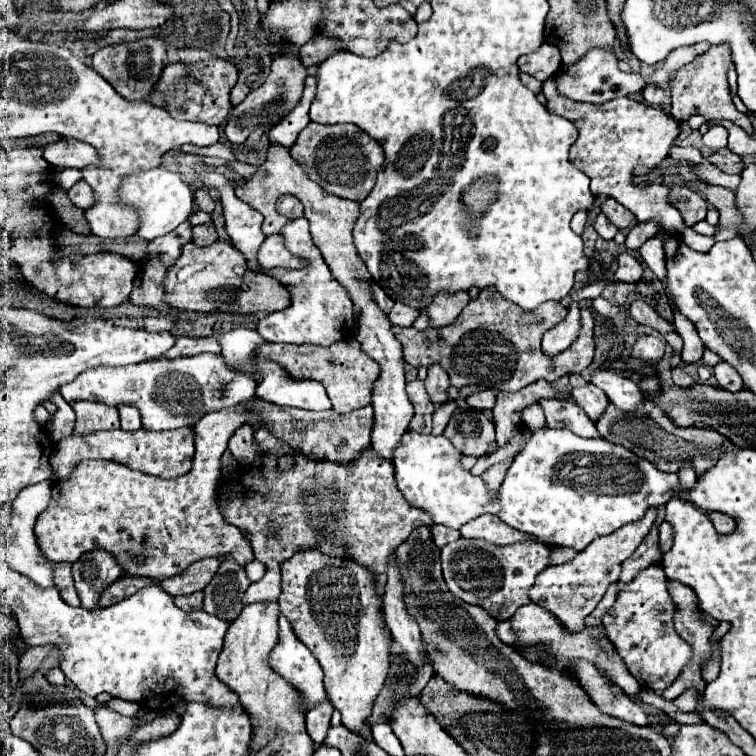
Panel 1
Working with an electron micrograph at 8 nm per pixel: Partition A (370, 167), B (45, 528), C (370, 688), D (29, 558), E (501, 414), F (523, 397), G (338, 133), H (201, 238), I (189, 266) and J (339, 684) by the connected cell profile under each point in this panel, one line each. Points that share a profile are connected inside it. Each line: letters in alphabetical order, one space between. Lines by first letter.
A G
B
C J
D
E F
H
I

